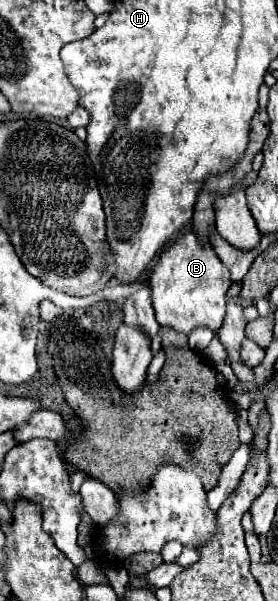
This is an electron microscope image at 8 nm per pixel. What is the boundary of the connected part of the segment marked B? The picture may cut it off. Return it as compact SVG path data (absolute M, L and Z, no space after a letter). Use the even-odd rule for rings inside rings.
M195 230L181 234L159 254L149 284L155 316L161 326L169 326L185 334L189 334L195 326L219 330L225 318L225 292L231 286L229 268L219 260L207 240L201 242Z

